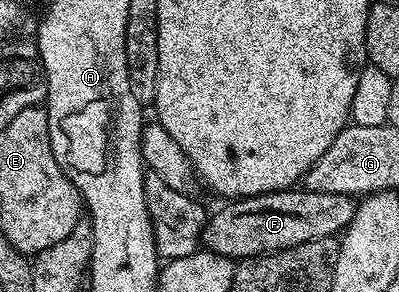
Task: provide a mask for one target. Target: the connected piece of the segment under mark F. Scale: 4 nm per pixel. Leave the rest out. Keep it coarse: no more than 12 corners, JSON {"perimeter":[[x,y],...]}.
{"perimeter":[[350,194],[236,198],[202,245],[242,260],[342,235]]}

